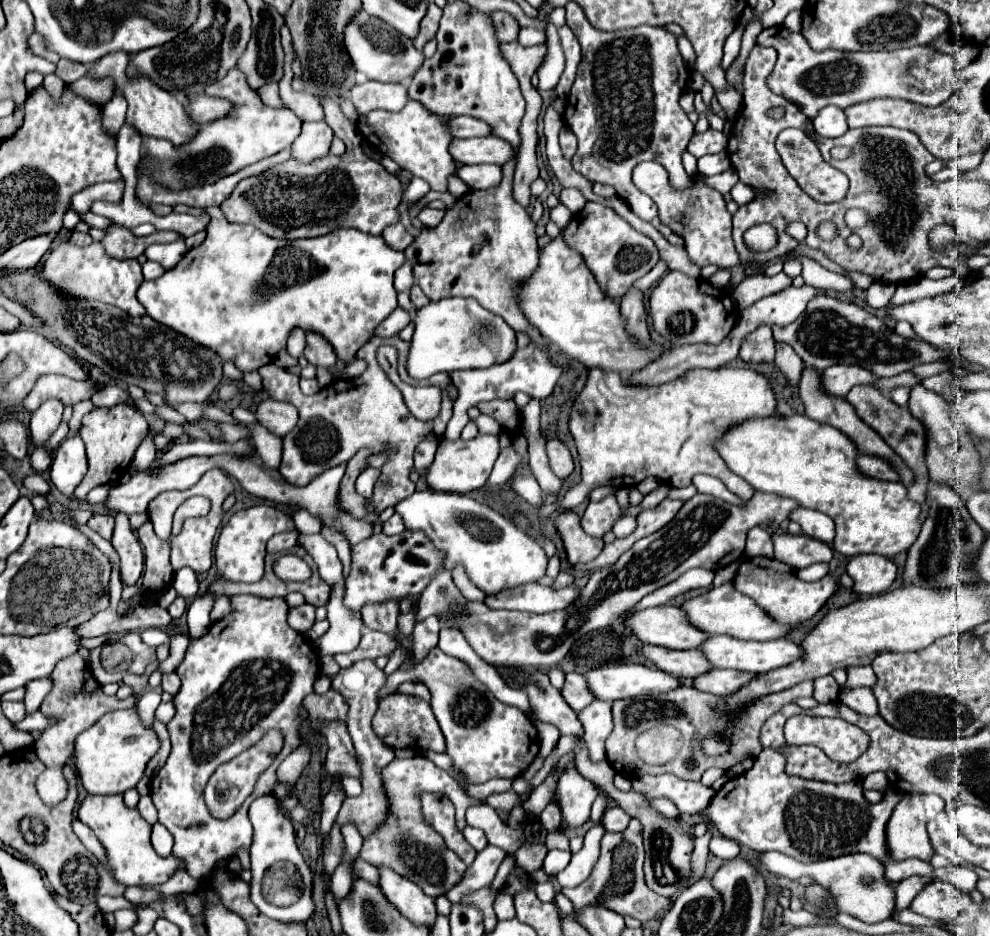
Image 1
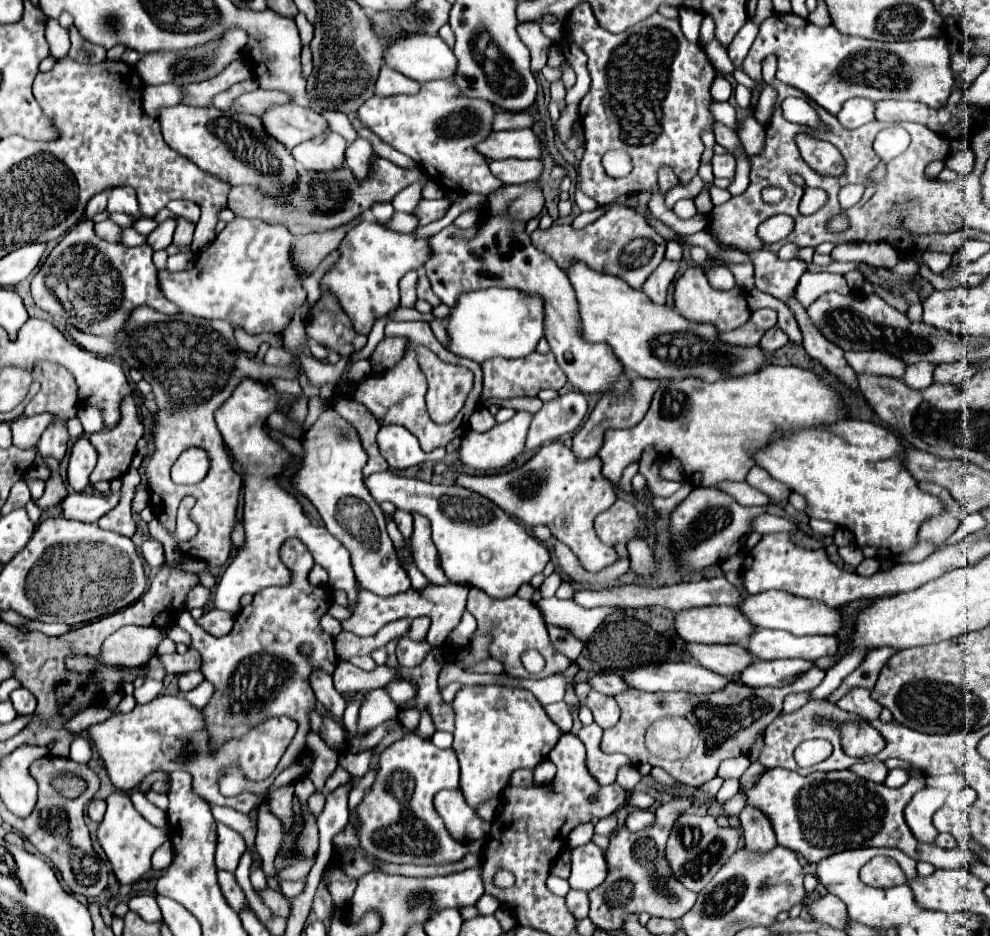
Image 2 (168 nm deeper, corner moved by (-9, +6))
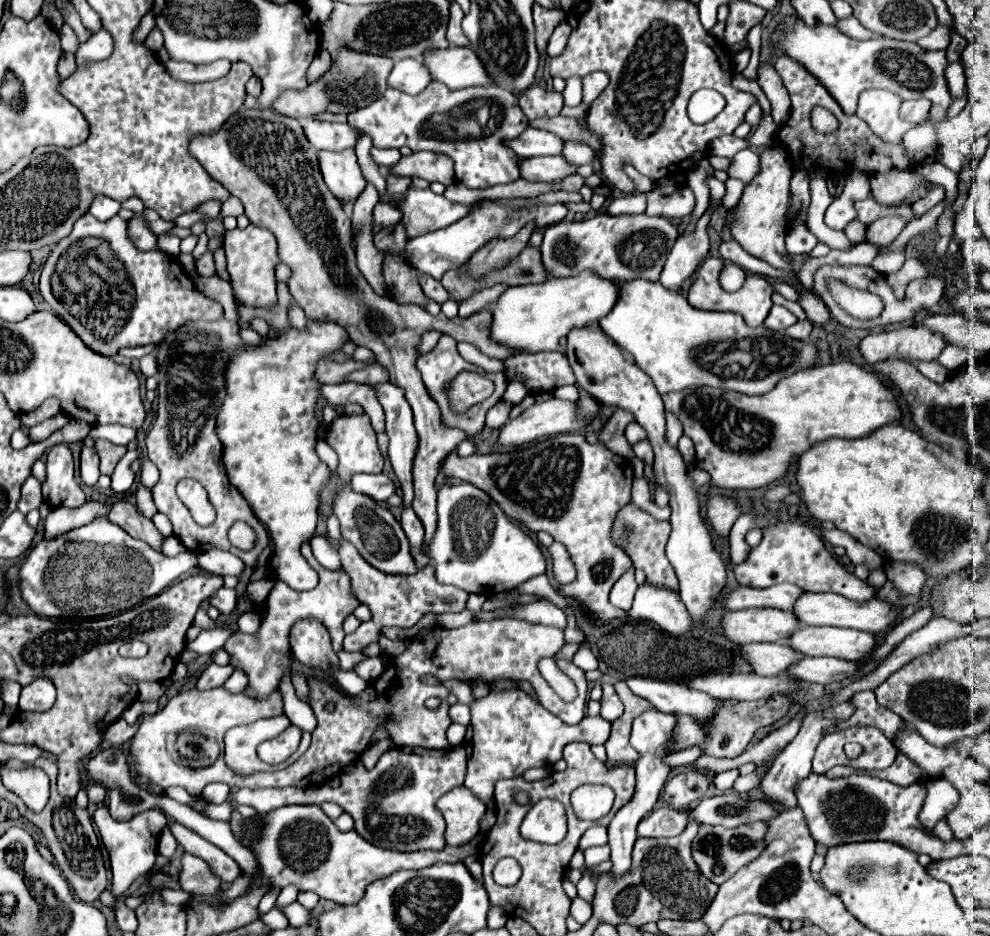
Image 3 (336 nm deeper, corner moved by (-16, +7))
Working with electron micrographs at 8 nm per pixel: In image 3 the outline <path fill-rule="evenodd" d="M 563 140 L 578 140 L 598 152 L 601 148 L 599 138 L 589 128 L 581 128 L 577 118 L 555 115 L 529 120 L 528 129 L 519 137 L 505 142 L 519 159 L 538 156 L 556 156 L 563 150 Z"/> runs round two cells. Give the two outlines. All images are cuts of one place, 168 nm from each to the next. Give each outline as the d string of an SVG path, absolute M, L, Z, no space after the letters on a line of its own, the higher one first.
M561 114L555 115L555 117L539 117L529 120L529 126L550 131L563 140L578 140L581 144L586 144L597 152L601 148L599 138L596 138L589 128L581 128L577 118L561 116Z
M529 126L519 137L506 141L505 146L521 160L538 156L556 156L562 153L563 138L550 131Z

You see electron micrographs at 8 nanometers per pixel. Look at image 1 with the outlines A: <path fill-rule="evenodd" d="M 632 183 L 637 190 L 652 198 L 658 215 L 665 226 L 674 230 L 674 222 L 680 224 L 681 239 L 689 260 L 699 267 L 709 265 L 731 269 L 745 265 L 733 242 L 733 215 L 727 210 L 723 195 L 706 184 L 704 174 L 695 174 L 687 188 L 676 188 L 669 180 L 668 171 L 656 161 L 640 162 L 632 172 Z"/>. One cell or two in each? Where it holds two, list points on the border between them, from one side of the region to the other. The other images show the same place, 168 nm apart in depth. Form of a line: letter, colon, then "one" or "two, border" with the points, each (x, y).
A: one

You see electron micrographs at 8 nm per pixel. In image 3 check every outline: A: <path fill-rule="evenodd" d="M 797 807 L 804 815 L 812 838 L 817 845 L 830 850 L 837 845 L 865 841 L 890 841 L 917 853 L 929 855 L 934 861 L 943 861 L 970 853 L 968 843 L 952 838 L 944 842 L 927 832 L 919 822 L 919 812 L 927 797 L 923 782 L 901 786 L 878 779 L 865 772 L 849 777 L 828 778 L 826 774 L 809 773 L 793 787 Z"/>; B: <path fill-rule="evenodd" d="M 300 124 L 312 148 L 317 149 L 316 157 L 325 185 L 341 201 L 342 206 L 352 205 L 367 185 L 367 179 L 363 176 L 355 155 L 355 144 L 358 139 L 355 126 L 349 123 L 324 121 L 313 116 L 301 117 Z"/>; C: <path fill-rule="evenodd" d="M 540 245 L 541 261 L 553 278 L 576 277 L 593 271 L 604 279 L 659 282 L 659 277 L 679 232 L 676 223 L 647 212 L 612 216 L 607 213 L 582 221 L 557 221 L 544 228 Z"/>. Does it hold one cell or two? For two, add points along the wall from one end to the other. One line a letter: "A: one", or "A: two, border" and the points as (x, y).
A: one
B: two, border (354, 148), (335, 150), (317, 150)
C: one

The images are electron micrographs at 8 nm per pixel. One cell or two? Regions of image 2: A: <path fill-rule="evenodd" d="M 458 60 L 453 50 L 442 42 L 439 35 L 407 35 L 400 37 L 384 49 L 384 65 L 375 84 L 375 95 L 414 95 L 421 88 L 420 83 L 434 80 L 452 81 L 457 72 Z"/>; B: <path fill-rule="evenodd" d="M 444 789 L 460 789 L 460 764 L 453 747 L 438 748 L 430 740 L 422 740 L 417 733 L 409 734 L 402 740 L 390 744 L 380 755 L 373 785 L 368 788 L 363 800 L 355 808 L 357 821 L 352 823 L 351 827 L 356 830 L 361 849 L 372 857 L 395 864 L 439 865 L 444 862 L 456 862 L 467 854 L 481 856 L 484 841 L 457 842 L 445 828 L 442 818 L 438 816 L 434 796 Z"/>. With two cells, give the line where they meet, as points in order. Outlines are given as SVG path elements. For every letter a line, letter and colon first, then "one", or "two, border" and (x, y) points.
A: two, border (384, 65), (392, 66), (408, 77), (420, 82)
B: one

